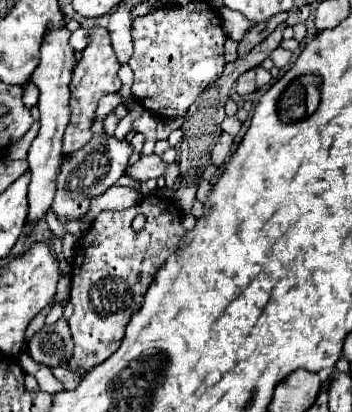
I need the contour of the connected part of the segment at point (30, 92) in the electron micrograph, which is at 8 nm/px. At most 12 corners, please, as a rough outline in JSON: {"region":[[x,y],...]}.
{"region":[[33,82],[25,86],[23,102],[31,110],[37,106],[39,90]]}

